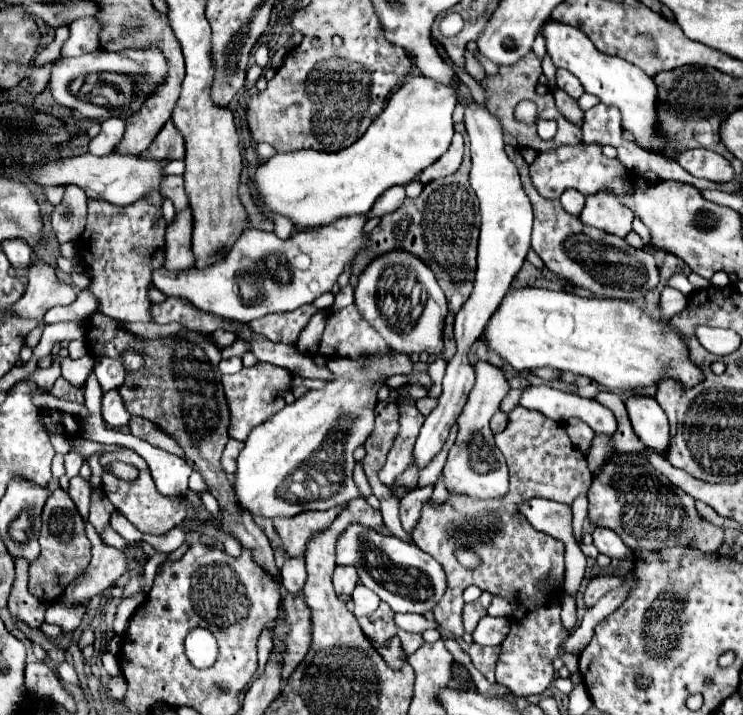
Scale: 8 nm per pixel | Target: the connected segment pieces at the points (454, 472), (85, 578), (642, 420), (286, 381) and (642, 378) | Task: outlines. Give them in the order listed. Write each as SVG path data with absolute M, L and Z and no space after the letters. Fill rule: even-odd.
M478 361L474 365L474 373L476 373L476 383L458 417L458 437L444 465L444 483L450 493L466 493L478 499L492 499L492 497L502 497L508 491L508 467L504 455L494 445L490 419L500 409L502 399L508 395L510 383L504 371L488 361Z
M86 521L86 535L92 541L92 561L80 577L76 577L62 593L64 605L86 605L94 595L100 595L126 571L126 555L100 541L96 529Z
M630 395L626 399L626 409L636 435L646 443L648 449L664 455L668 441L668 419L656 397Z
M256 363L250 369L242 369L242 373L224 375L222 385L230 407L230 427L228 427L230 437L238 441L246 441L246 437L256 425L278 413L286 405L282 397L282 389L290 387L290 381L292 381L292 373L286 367L278 367L272 363Z
M510 287L488 319L480 341L518 371L550 365L558 371L586 375L608 389L646 387L664 375L680 379L686 387L702 381L702 371L688 359L680 331L660 319L650 319L636 303L622 299L588 299L566 291Z

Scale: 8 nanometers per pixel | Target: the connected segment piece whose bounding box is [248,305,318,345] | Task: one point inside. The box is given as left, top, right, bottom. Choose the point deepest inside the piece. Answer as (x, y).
(281, 327)

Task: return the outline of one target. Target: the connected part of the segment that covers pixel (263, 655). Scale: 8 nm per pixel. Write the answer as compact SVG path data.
M271 621L266 624L266 627L262 630L257 643L257 654L258 654L258 669L257 675L262 675L265 670L266 663L269 659L269 653L273 648L272 642L272 631L275 627L275 621Z

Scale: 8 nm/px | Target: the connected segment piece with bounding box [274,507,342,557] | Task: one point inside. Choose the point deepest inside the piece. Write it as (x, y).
(294, 533)

